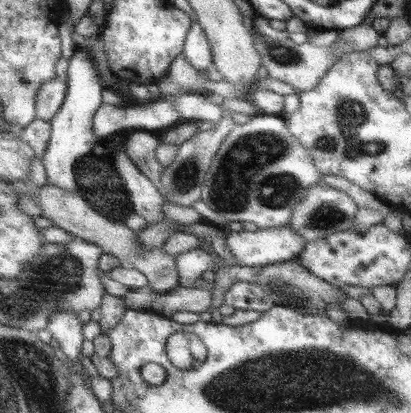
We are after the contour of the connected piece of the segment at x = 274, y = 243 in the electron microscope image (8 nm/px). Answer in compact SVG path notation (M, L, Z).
M287 225L256 232L227 231L226 234L228 251L244 267L288 261L304 247L304 239L296 236Z

